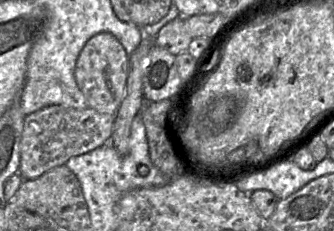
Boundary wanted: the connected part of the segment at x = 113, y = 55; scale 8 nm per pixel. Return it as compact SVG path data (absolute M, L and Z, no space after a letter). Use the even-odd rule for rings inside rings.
M98 33L86 42L76 62L75 78L89 108L100 113L116 114L125 93L128 63L129 54L111 33Z

